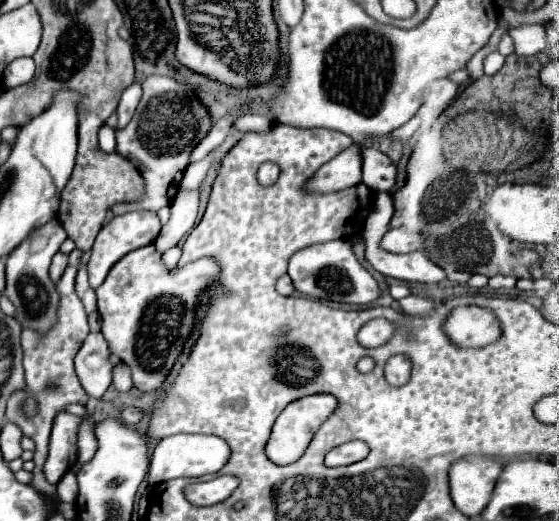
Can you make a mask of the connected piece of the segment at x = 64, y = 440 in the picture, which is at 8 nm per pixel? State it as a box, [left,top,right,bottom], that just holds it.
[43,412,81,484]

